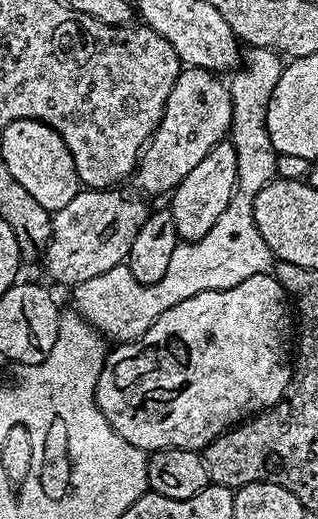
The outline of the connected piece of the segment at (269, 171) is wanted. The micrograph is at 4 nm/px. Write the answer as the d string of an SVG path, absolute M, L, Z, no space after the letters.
M249 47L243 55L243 66L232 72L227 86L229 96L233 102L233 125L231 128L231 142L237 157L237 190L231 197L227 209L219 213L215 225L201 239L178 242L175 253L171 253L171 261L167 265L167 273L163 273L163 281L158 283L140 283L135 281L131 269L127 265L107 269L107 273L99 273L99 277L91 277L91 281L83 281L72 288L72 306L81 318L92 323L95 330L106 340L114 344L132 343L140 339L141 334L153 324L171 305L179 305L179 301L187 301L187 297L195 297L204 291L222 291L239 285L239 281L247 281L247 277L255 277L272 272L275 267L273 250L263 241L259 229L255 225L253 216L253 198L261 192L268 183L278 178L277 151L273 147L274 136L269 134L267 125L268 102L275 91L283 68L282 56L271 49Z

